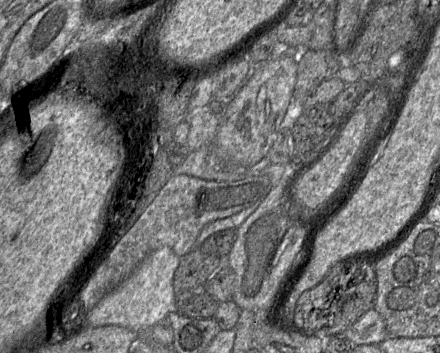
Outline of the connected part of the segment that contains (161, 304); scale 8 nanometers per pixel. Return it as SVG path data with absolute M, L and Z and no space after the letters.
M169 247L151 252L117 288L106 294L87 314L88 327L120 326L132 330L151 329L176 310L174 273L180 257Z

